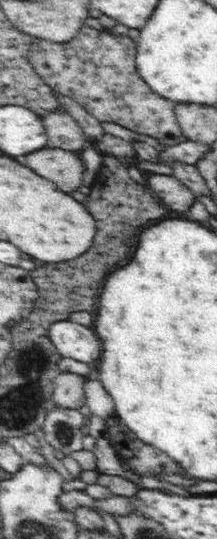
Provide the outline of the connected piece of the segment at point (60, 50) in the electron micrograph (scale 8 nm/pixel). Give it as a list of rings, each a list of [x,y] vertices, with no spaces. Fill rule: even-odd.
[[[93,21],[84,24],[76,35],[71,42],[65,43],[50,42],[38,37],[32,38],[28,61],[54,92],[59,91],[61,94],[75,99],[84,109],[98,117],[101,122],[115,122],[115,124],[139,134],[152,136],[167,147],[187,141],[187,137],[181,133],[181,127],[174,113],[176,104],[159,94],[153,94],[151,87],[137,72],[136,43],[129,36],[115,36]]]

